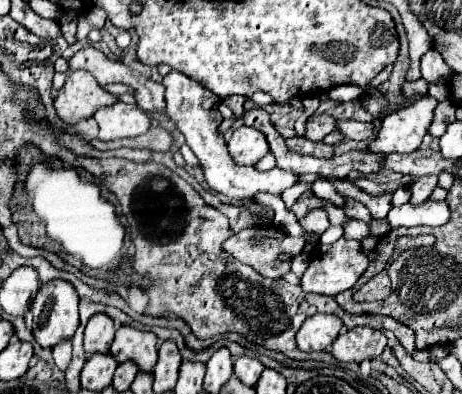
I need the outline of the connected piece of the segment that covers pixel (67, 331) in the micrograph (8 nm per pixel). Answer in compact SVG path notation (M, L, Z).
M51 280L41 284L31 302L35 340L41 346L51 348L59 340L71 338L79 326L77 304L79 296L67 280Z

